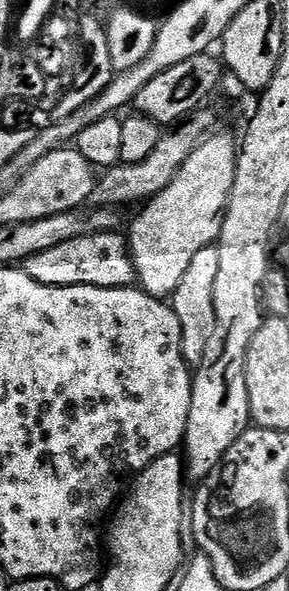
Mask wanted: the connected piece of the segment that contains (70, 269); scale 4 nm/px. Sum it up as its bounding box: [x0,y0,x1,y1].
[22,231,136,289]

